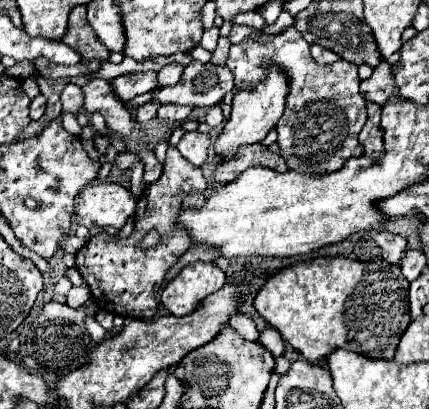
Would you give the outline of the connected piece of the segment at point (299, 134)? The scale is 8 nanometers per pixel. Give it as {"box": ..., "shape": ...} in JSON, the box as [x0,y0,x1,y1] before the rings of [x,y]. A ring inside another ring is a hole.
{"box":[226,26,366,172],"shape":[[[290,26],[284,34],[280,36],[256,36],[256,38],[246,38],[240,44],[234,44],[230,48],[230,56],[226,66],[234,74],[234,86],[236,89],[244,89],[258,85],[262,78],[266,78],[268,70],[262,68],[262,62],[274,62],[278,64],[284,72],[290,76],[290,92],[288,92],[288,102],[286,102],[286,112],[278,120],[276,130],[278,130],[278,144],[282,148],[282,158],[286,160],[290,170],[298,172],[334,172],[346,164],[348,158],[360,154],[360,142],[358,134],[362,126],[366,124],[366,100],[362,98],[358,90],[358,66],[350,64],[346,60],[336,60],[330,66],[316,64],[314,58],[310,56],[310,46],[302,40],[302,34]]]}

